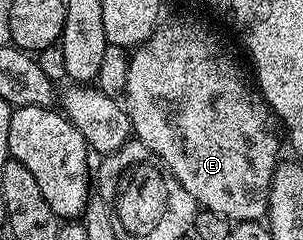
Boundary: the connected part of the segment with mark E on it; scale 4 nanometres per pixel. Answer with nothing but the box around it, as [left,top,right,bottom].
[122,18,278,221]

